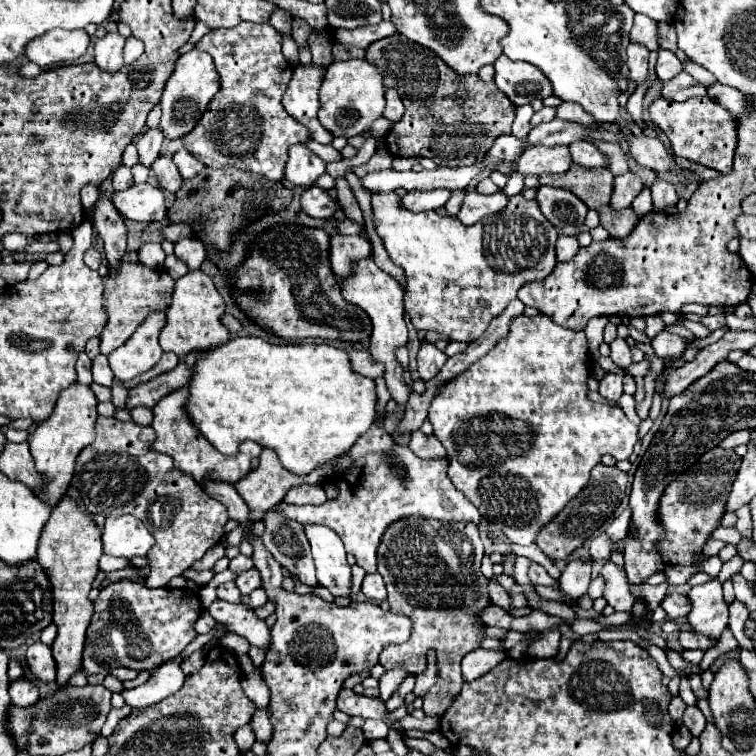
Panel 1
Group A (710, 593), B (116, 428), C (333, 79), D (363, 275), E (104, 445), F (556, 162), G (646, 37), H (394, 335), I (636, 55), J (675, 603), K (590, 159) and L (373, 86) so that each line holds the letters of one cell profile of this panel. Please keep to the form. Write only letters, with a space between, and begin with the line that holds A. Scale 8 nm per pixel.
A
B E
C L
D H
F
G
I
J
K

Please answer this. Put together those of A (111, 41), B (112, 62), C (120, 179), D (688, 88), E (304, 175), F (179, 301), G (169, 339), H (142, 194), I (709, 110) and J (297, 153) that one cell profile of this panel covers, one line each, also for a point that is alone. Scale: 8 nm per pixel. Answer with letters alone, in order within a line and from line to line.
A B
C
D
E J
F G
H
I

